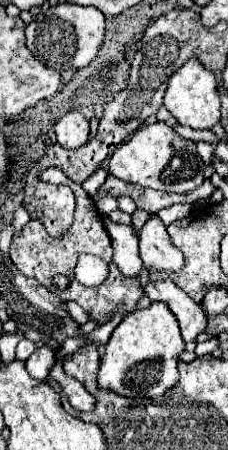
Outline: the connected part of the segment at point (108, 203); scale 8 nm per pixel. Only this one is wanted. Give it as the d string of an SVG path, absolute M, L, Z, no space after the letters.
M101 195L97 201L97 209L103 213L103 215L109 215L113 209L117 209L117 201L115 201L115 197L113 195Z

